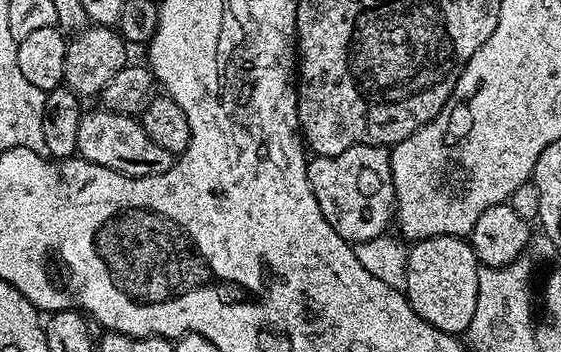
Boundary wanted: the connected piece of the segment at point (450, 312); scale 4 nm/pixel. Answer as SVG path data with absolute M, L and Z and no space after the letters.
M441 234L417 239L406 256L406 289L410 307L434 330L451 336L465 335L476 316L480 263L465 237Z

